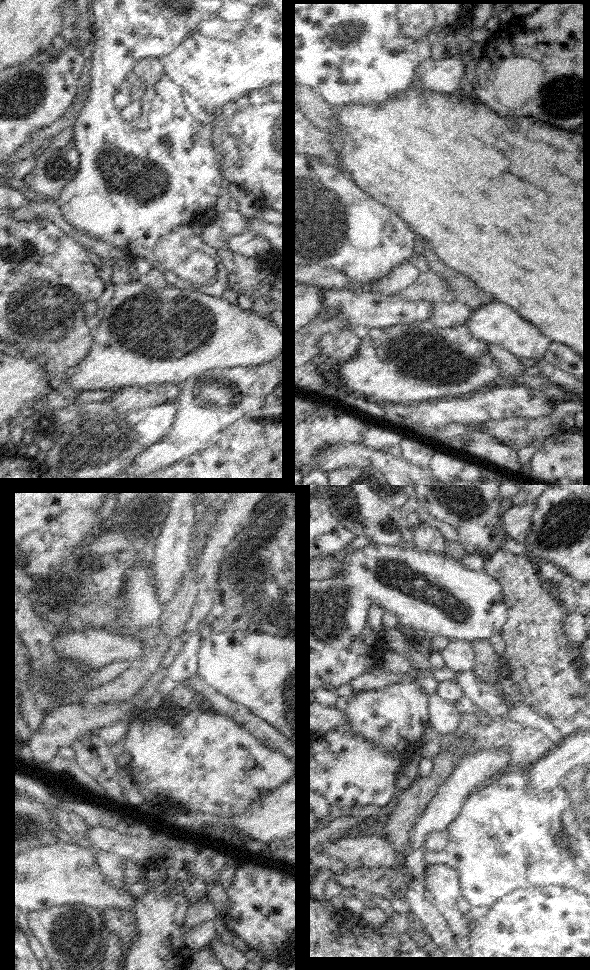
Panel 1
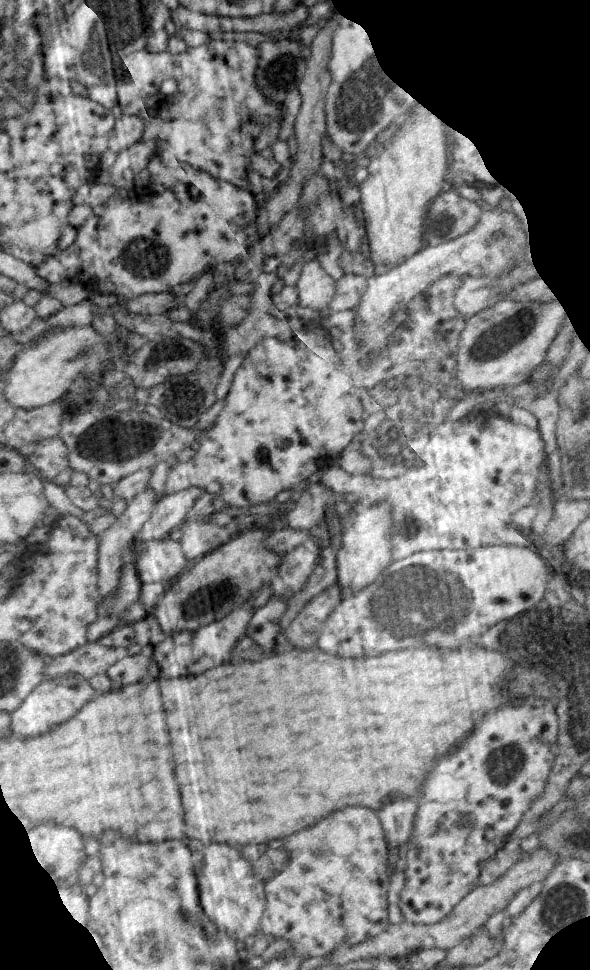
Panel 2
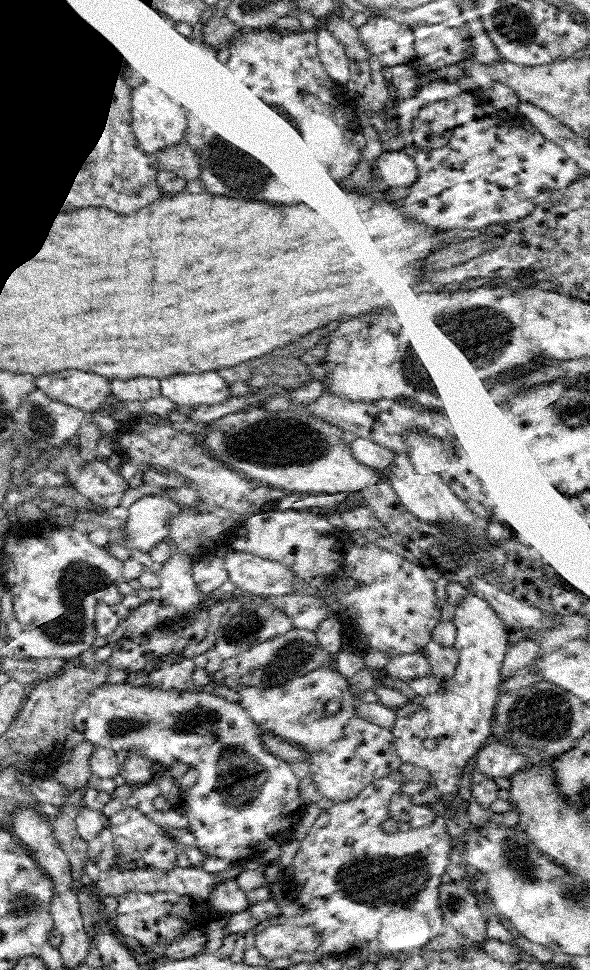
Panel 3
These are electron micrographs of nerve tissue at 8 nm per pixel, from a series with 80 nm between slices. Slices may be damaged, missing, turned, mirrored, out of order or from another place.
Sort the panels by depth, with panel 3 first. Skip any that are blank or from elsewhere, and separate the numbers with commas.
3, 1, 2

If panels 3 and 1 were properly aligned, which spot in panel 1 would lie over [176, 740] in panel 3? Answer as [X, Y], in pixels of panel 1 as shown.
[403, 600]

